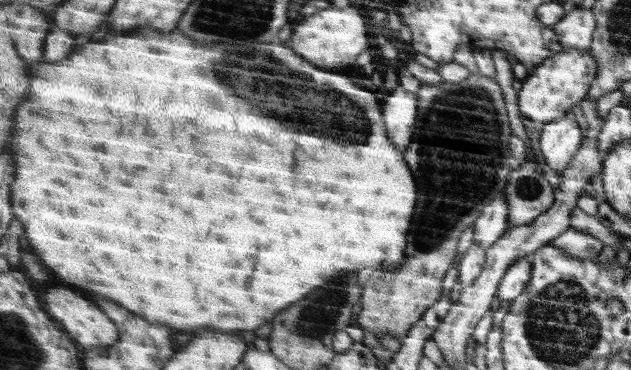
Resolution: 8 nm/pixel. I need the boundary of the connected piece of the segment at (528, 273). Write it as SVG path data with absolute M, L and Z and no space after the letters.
M520 258L515 260L512 266L505 272L504 279L501 280L498 294L500 306L510 305L524 291L532 280L531 260Z

